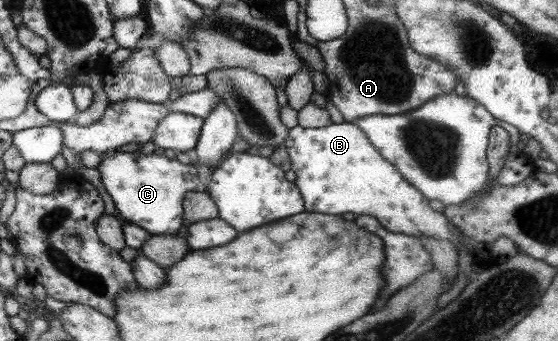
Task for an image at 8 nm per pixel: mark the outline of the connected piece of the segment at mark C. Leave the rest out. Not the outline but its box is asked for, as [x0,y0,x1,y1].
[96,149,205,235]

